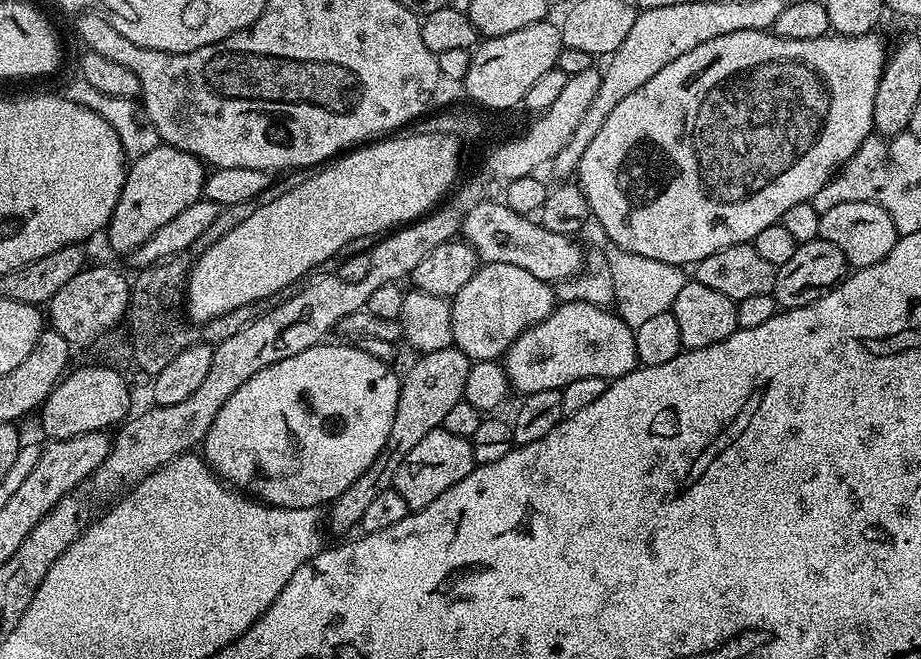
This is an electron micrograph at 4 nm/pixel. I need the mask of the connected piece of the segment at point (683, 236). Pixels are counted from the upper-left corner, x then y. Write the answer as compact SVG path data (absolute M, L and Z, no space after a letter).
M742 30L710 38L710 42L694 46L694 50L686 50L682 58L674 58L670 66L662 66L646 86L638 86L634 94L626 94L626 98L606 114L606 122L602 122L598 134L594 134L590 146L586 146L586 154L582 154L574 176L586 194L591 219L595 223L597 220L601 230L609 236L607 239L622 250L632 250L644 258L658 258L658 262L667 264L694 266L702 258L710 258L713 251L726 250L726 246L751 244L761 230L766 230L766 226L781 223L790 206L812 201L814 194L832 181L865 138L873 135L874 94L884 73L885 59L886 47L876 34L829 34L822 38L796 39L776 36L771 30Z

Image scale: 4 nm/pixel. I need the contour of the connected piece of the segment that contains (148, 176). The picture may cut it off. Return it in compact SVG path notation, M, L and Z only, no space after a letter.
M160 142L149 153L135 157L127 165L122 194L118 194L118 206L114 206L114 214L106 229L109 246L116 252L132 253L139 244L146 242L146 238L155 234L158 226L166 226L166 222L170 222L170 218L182 214L182 210L186 210L186 206L190 206L203 197L205 175L206 165L203 160L199 160L194 154L186 154L186 150L171 148L169 144L163 142Z

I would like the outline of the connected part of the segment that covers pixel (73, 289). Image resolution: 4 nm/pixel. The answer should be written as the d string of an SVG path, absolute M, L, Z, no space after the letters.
M86 266L78 274L74 274L74 278L70 278L70 282L66 282L66 286L62 286L62 290L58 290L58 294L54 294L54 298L50 298L46 305L46 320L55 332L62 334L62 338L66 338L66 342L70 346L76 344L95 345L100 336L107 335L117 327L119 320L125 319L128 305L130 303L130 280L126 275L115 272L112 268L92 268Z

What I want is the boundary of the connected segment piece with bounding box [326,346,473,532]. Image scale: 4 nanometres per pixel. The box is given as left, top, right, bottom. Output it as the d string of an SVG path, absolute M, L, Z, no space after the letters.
M455 346L426 352L415 357L412 369L403 373L400 381L400 397L398 406L394 410L394 426L390 426L390 438L386 438L386 446L370 462L370 470L350 486L337 500L332 501L326 512L326 524L336 532L348 532L355 529L362 522L363 512L370 507L371 500L379 492L392 487L392 479L406 454L430 434L430 430L441 427L446 418L446 413L464 398L464 387L466 386L466 374L470 374L473 361L468 359L462 350Z

